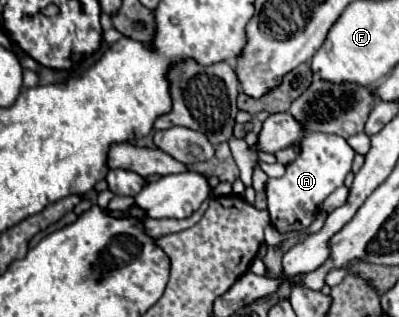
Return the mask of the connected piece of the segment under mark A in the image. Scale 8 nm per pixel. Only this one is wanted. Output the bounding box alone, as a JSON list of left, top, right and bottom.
[266,133,354,233]

